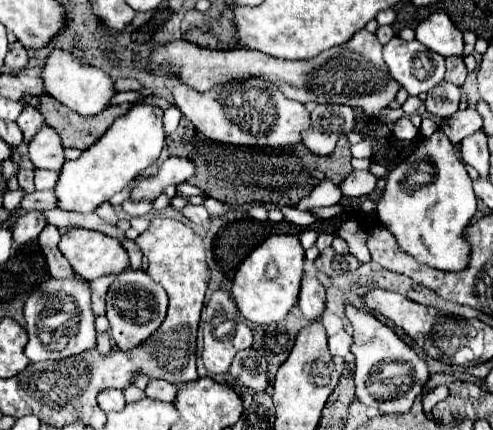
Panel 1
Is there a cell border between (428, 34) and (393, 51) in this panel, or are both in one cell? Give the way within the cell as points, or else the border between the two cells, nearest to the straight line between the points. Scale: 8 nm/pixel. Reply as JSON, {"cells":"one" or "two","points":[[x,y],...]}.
{"cells":"two","points":[[415,39],[418,42],[424,44],[424,46],[427,46],[430,50],[433,50],[434,52],[441,54],[445,59]]}

